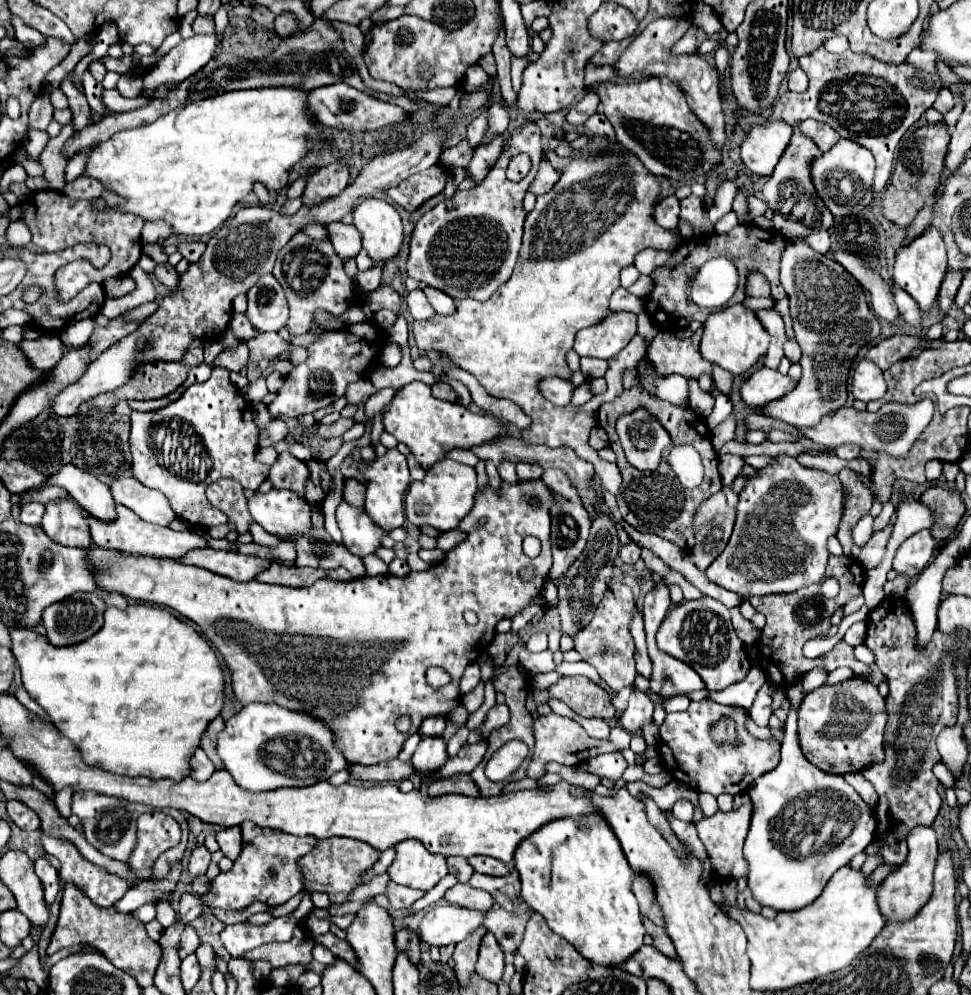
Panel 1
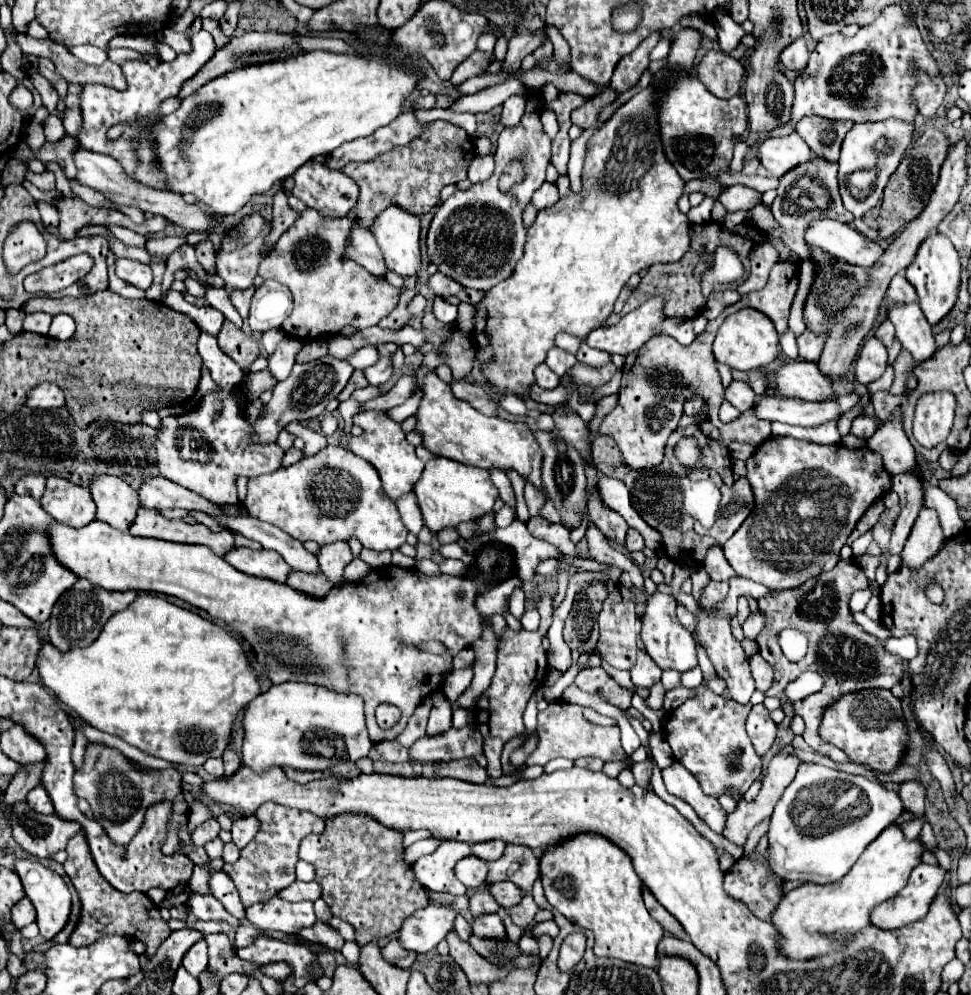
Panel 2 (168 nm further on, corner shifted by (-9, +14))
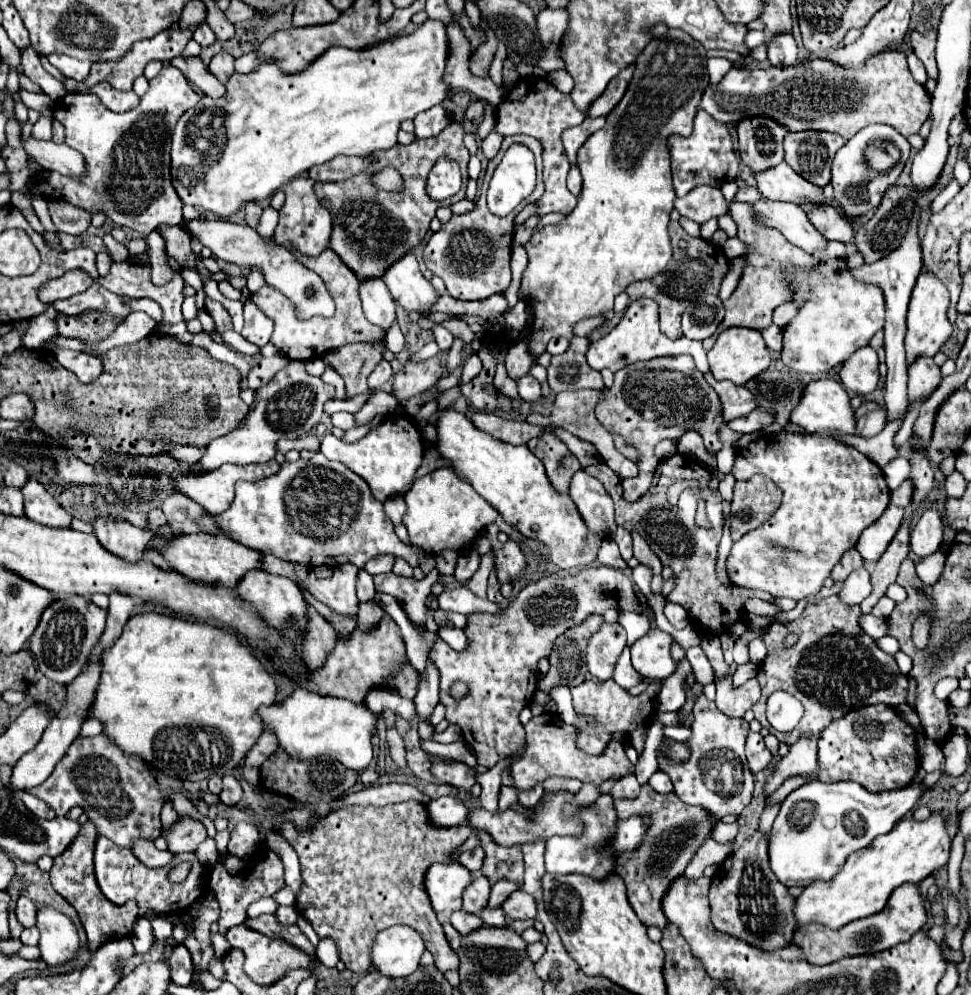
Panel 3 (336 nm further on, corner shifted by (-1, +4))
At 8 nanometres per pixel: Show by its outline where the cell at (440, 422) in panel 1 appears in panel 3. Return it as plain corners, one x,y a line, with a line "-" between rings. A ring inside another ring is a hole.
455,410
439,412
437,422
439,452
453,462
455,472
469,480
471,486
513,526
523,538
539,542
541,552
561,570
575,566
591,566
597,560
597,550
603,542
601,536
591,532
583,522
575,502
567,494
559,494
551,488
543,462
527,448
513,446
491,438
477,430
471,420

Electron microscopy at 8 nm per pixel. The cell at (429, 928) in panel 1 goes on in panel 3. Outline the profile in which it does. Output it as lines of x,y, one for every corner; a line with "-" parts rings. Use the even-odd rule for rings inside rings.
391,926
375,936
371,966
387,978
405,978
417,970
423,952
423,938
413,928

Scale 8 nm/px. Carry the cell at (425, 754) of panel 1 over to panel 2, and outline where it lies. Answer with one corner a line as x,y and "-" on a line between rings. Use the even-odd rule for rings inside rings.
441,692
433,694
431,698
433,698
433,710
431,710
429,724
427,724
427,736
439,736
453,726
451,724
451,704
443,698

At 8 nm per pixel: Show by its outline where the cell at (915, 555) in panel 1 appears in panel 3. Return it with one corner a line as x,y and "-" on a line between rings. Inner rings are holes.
927,508
911,532
911,552
917,558
937,552
943,544
943,518
937,510

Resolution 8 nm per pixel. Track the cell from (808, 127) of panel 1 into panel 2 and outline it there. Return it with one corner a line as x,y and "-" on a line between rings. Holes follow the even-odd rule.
807,116
807,118
799,120
795,130
817,156
837,162
841,142
843,142
845,134
851,130
851,126
853,126
851,120
839,120
839,122
833,120
831,122
831,120
819,118
819,116

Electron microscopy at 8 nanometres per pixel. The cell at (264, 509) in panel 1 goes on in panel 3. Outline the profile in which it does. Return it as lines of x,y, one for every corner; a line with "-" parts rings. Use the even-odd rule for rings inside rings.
321,452
313,454
309,460
299,458
297,462
285,462
279,474
271,478
263,478
259,482
237,482
233,504
223,514
217,514
215,520
231,540
259,550
261,554
273,554
281,560
297,562
305,568
321,566
321,560
327,564
325,558
331,558
329,566
351,562
357,568
363,568
369,558
375,558
379,554
395,554
403,558
411,568
419,566
417,550
397,538
393,522
383,512
381,502
371,494
367,482
341,462
327,460

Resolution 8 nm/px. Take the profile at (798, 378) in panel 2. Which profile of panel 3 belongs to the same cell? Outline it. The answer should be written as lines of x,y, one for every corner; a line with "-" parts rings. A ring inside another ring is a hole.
815,380
809,382
801,402
791,414
791,422
801,426
805,432
825,432
825,434
855,434
855,410
851,408
849,392
835,380

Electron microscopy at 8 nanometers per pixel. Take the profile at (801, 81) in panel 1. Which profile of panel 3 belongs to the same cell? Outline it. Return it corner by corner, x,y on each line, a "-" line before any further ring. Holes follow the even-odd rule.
779,34
769,42
769,62
773,66
797,64
797,42
791,34

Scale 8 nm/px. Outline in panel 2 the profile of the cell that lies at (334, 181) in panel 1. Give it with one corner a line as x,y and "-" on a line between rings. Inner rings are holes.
311,160
303,164
293,178
293,196
325,216
345,216
357,204
359,186
355,180
341,170
327,168
323,162

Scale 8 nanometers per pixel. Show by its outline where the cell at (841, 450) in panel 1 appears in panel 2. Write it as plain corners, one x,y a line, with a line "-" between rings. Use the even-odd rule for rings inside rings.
857,416
855,420
853,420
853,426
851,426
851,434
853,436
857,436
857,438
863,438
863,440
867,440
869,436
873,436
875,434
875,430
877,430
877,422
871,418
871,416

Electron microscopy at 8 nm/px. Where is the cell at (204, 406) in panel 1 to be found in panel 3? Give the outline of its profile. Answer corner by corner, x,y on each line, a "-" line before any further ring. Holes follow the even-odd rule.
271,460
267,464
247,464
247,466
235,466
235,464
225,464
221,468
217,468
215,472
205,472
205,474
193,474
189,472
189,468
185,468
185,464
179,464
179,472
173,474
171,484
175,486
175,490
183,492
185,496
189,496
191,500
199,502
209,514
221,514
225,512
231,502
233,502
233,494
235,494
235,482
237,480
263,480
267,476
273,476
279,472
279,462

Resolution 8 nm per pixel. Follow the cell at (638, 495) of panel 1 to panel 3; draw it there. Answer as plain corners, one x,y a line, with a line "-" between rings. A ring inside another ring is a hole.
675,454
675,456
667,458
667,460
663,460
659,464
657,472
655,472
653,486
635,504
629,504
629,502
623,500
621,478
615,476
613,470
607,464
587,466
585,472
591,474
591,476
595,476
595,478
599,478
603,482
605,490
609,492
609,496
613,498
617,526
623,526
629,532
637,530
649,542
649,546
653,548
653,552
661,558
663,566
669,566
675,574
679,574
675,590
667,596
667,600
681,604
687,610
689,620
701,632
705,632
709,636
721,636
721,634
729,632
733,624
747,620
745,600
749,600
753,596
765,600
765,596
749,592
749,590
743,590
743,588
737,588
735,584
731,584
731,588
727,590
727,586
717,578
717,572
715,572
717,546
719,546
721,530
723,530
723,514
711,514
711,510
719,512
719,508
721,508
721,500
719,500
717,494
709,492
707,498
709,496
711,498
703,500
701,498
701,488
699,488
695,496
679,498
679,504
675,508
667,502
667,498
665,498
667,488
675,480
679,480
679,478
687,478
687,480
691,480
691,478
697,478
697,480
707,478
705,472
699,470
699,474
697,474
693,470
693,468
697,468
695,462
697,462
695,458
683,456
683,454

